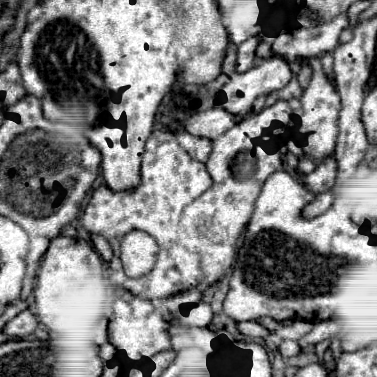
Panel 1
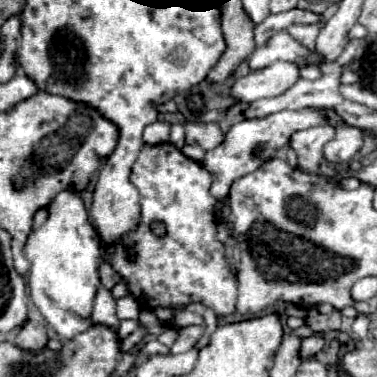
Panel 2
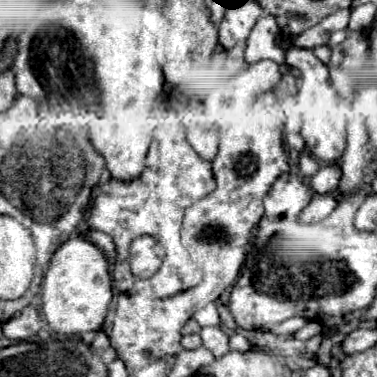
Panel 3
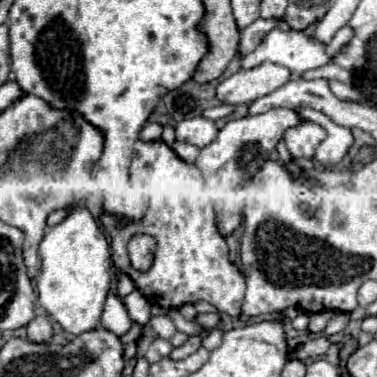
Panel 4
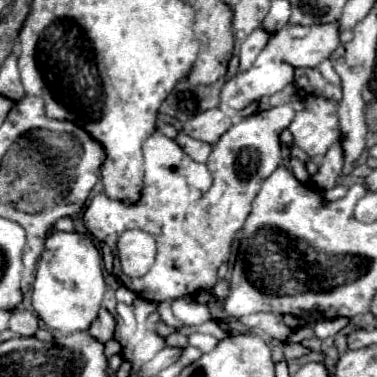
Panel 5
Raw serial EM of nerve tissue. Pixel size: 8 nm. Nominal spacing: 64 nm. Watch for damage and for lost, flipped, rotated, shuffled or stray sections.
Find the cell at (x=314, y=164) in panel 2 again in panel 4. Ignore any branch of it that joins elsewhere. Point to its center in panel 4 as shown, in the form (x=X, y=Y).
(x=302, y=141)

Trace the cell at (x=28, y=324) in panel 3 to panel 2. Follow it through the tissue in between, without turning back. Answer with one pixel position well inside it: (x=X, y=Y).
(x=34, y=337)

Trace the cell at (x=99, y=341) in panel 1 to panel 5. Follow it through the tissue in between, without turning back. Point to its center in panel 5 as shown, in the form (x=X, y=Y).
(x=103, y=329)

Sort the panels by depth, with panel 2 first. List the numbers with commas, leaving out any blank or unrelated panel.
2, 4, 5, 1, 3

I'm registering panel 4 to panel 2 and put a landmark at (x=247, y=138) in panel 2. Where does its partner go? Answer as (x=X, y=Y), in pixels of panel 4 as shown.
(x=239, y=138)

